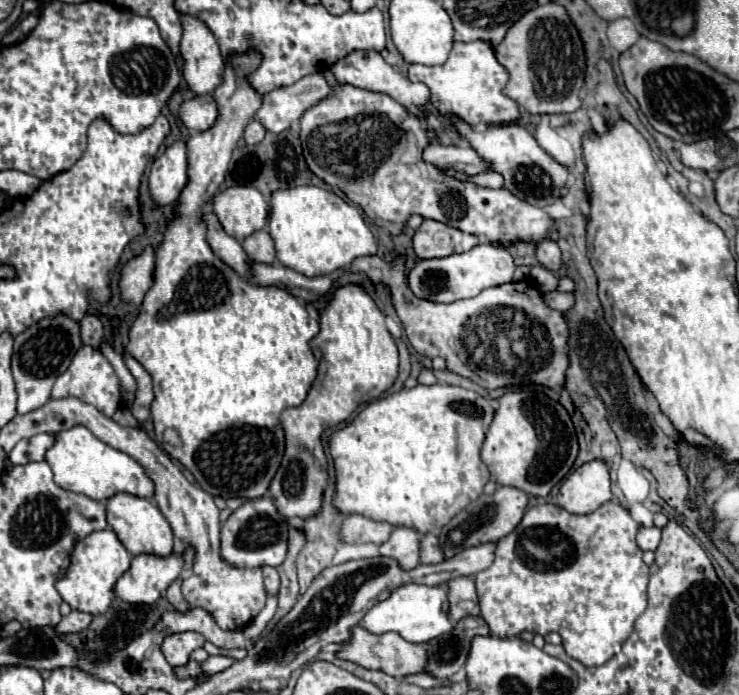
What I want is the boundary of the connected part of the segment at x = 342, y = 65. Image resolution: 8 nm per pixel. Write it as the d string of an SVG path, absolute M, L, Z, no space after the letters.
M356 50L356 52L348 54L346 58L342 58L340 62L336 62L336 66L332 66L330 70L334 72L334 76L340 84L352 84L356 88L366 88L372 92L388 94L396 102L400 102L406 110L410 110L412 106L416 106L416 108L428 106L428 102L430 102L430 92L428 92L426 84L410 82L406 76L402 76L398 70L394 70L390 64L386 64L384 58L376 50Z

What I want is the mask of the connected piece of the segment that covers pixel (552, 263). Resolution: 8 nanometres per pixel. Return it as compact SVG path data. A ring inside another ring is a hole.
M554 240L538 242L534 254L536 254L536 260L548 270L558 270L562 266L562 254L560 254L560 248Z

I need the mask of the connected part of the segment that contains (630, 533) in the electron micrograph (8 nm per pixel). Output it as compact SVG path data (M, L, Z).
M604 502L592 514L570 514L552 503L536 504L526 510L522 522L498 542L496 558L488 570L476 574L482 618L490 634L500 638L518 636L528 630L534 634L558 632L568 656L584 666L600 666L620 652L624 640L632 634L634 622L646 610L648 566L636 544L638 524L628 510L614 502Z

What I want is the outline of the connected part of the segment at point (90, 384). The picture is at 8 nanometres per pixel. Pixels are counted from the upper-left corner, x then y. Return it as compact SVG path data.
M80 346L76 356L72 358L72 364L68 366L68 370L56 378L56 384L52 388L52 396L54 398L76 396L82 402L96 406L104 416L112 416L122 404L120 380L118 380L116 372L114 372L112 364L108 362L108 358L100 350L96 350L92 346Z

